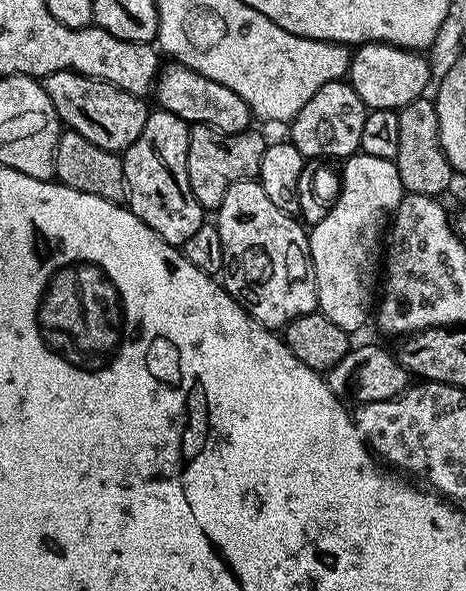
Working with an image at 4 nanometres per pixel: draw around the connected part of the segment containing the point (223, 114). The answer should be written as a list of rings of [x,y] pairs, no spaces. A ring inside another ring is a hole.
[[[176,62],[166,65],[160,72],[155,85],[155,97],[159,102],[158,107],[162,111],[175,114],[183,118],[186,124],[209,124],[220,132],[235,134],[236,132],[250,131],[255,117],[252,110],[235,94],[235,90],[227,90],[219,82],[191,70],[187,66]]]

